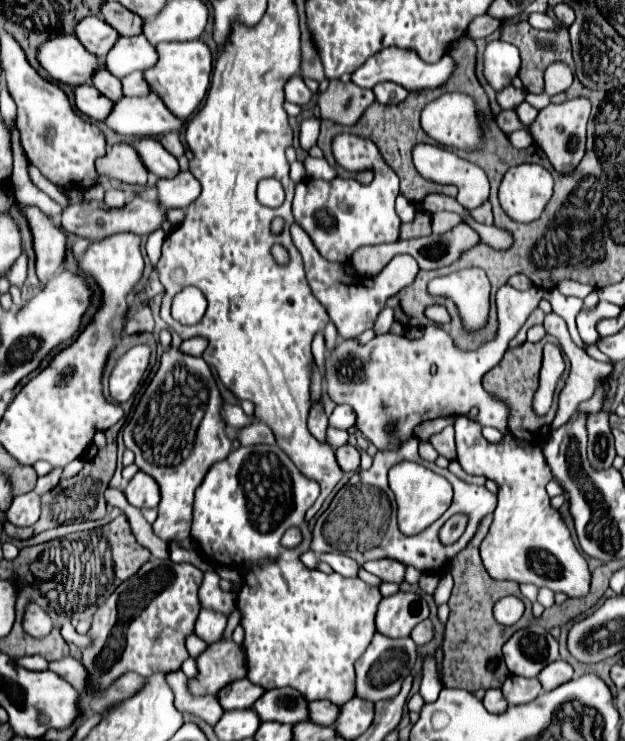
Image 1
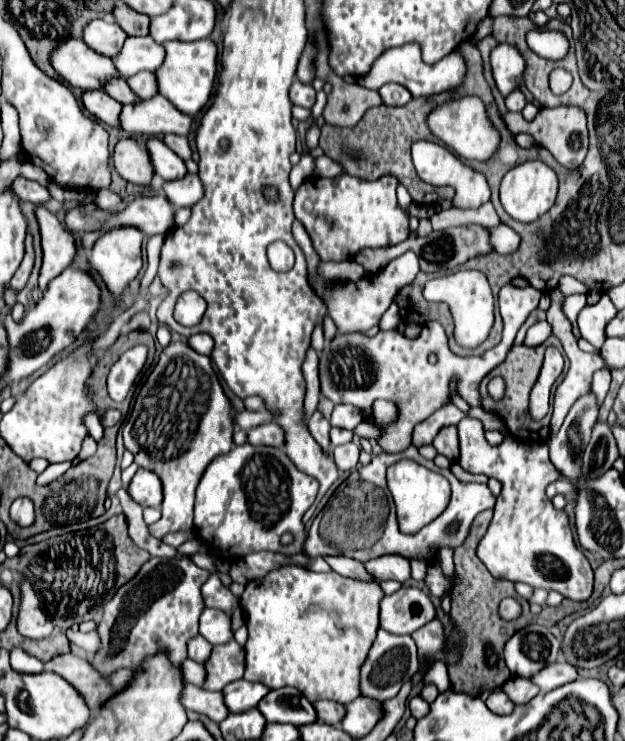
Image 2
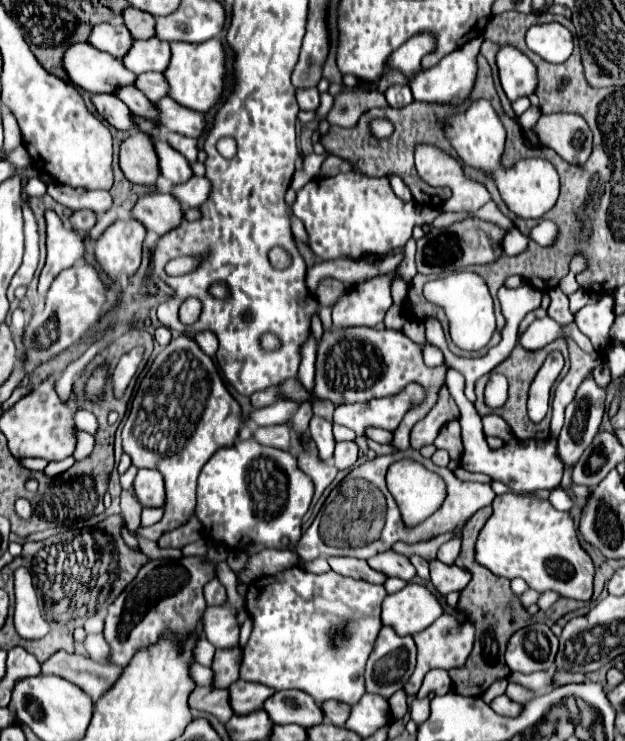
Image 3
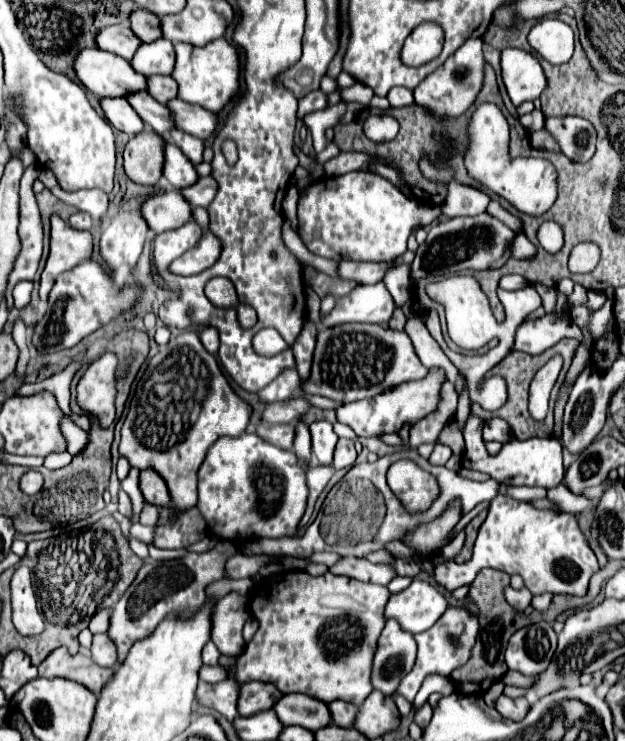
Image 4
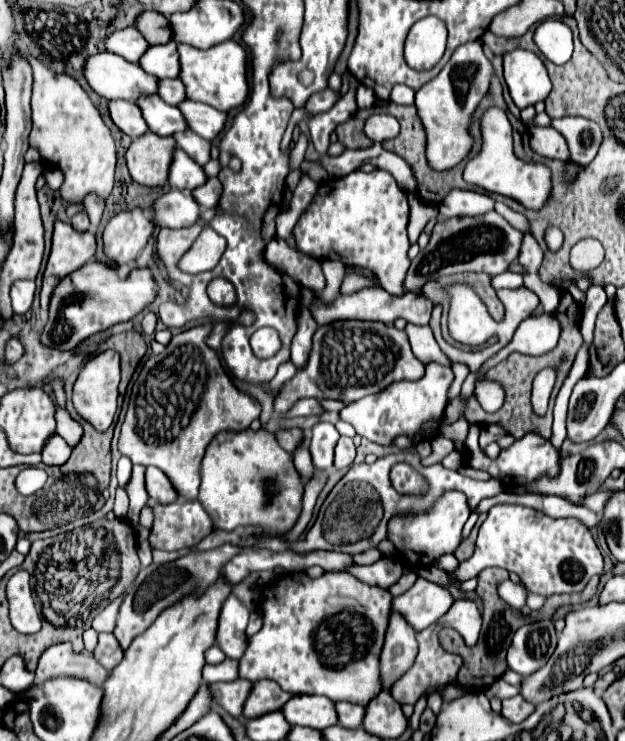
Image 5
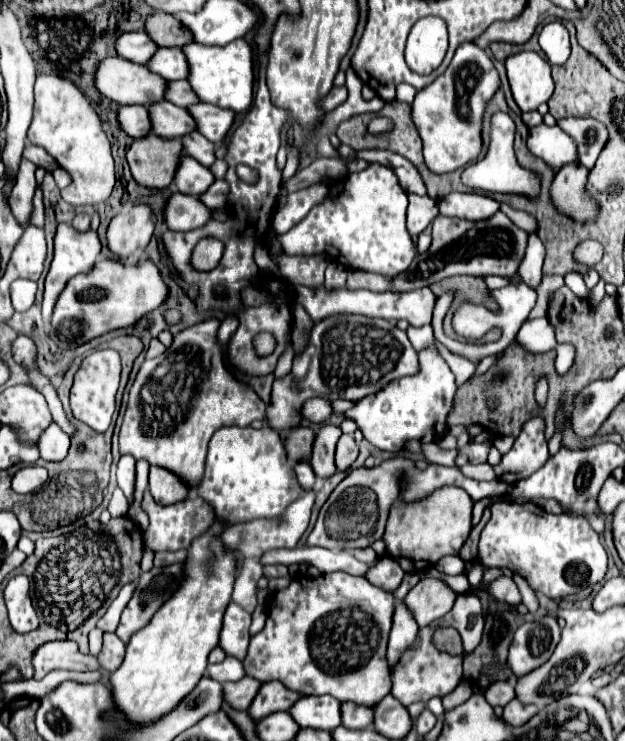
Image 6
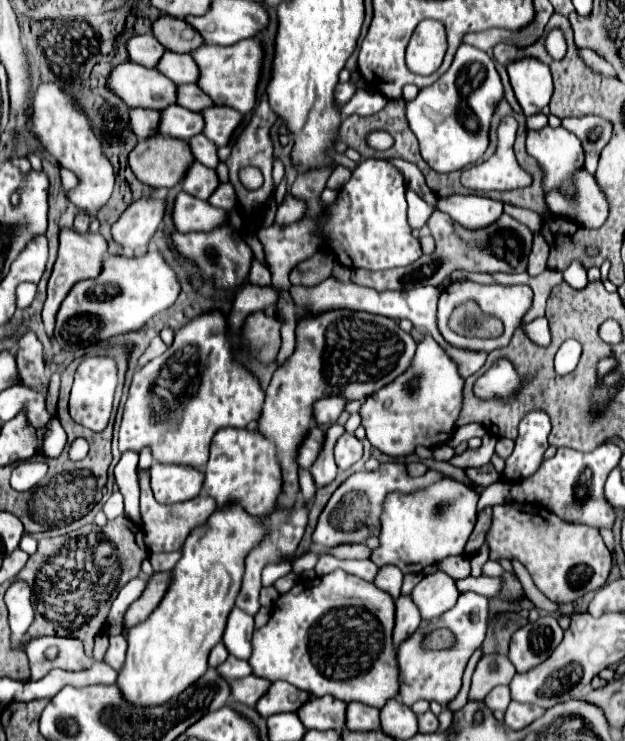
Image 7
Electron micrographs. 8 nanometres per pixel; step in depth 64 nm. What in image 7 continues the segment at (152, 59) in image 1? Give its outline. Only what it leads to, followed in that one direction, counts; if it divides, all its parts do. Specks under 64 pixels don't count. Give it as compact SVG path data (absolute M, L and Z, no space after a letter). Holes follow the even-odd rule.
M166 52L166 56L160 58L158 70L164 72L164 76L168 76L178 86L196 84L200 78L200 70L198 70L198 66L190 54Z

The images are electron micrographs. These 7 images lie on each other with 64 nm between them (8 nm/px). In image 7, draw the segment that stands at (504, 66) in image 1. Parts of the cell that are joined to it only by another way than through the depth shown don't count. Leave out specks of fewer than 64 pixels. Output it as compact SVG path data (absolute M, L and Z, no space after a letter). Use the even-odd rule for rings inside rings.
M528 58L508 66L510 84L526 116L538 114L552 98L552 76L546 64Z

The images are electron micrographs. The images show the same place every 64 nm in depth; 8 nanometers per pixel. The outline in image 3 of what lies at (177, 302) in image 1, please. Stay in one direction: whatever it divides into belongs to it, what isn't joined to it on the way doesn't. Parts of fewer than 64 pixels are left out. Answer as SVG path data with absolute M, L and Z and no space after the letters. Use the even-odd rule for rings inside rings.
M188 298L182 306L180 306L180 320L184 324L194 324L200 316L200 302L196 298Z

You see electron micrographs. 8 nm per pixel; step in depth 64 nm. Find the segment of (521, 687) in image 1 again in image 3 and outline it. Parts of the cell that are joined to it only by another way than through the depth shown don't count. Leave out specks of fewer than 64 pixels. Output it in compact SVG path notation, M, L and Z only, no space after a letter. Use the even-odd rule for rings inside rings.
M508 684L508 688L506 688L506 696L510 698L510 700L514 700L514 702L520 702L520 704L526 704L534 694L532 694L532 690L528 690L528 688L524 688L524 686L518 686L518 684Z

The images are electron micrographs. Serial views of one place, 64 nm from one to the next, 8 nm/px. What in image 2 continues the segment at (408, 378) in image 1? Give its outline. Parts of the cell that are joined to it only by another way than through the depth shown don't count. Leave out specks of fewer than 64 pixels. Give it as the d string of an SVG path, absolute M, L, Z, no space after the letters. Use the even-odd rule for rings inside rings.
M506 284L498 294L498 308L504 320L502 342L488 350L484 356L456 356L448 348L448 338L442 325L436 320L428 320L422 328L422 336L416 340L405 337L398 329L380 330L376 336L366 336L364 332L352 334L336 334L330 342L326 342L320 352L320 392L332 400L334 404L354 404L362 412L368 412L372 402L378 398L394 400L400 408L400 416L396 424L382 428L382 438L378 440L386 452L402 452L410 446L410 436L416 424L424 422L430 414L434 414L442 404L450 402L448 382L452 376L458 376L458 392L470 406L480 406L478 384L480 380L504 362L508 350L514 344L516 332L528 314L538 306L542 292L526 286L516 288ZM428 354L438 354L438 362L430 364Z

